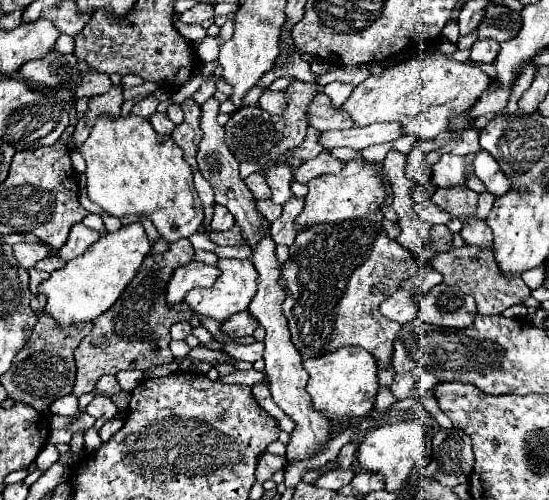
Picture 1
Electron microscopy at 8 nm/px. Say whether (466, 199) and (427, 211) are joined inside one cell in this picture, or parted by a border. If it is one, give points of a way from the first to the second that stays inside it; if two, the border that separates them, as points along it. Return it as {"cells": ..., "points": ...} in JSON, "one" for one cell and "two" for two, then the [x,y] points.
{"cells":"two","points":[[429,198],[437,206],[439,206],[439,208],[443,210],[443,212],[449,214],[449,216],[452,219]]}

